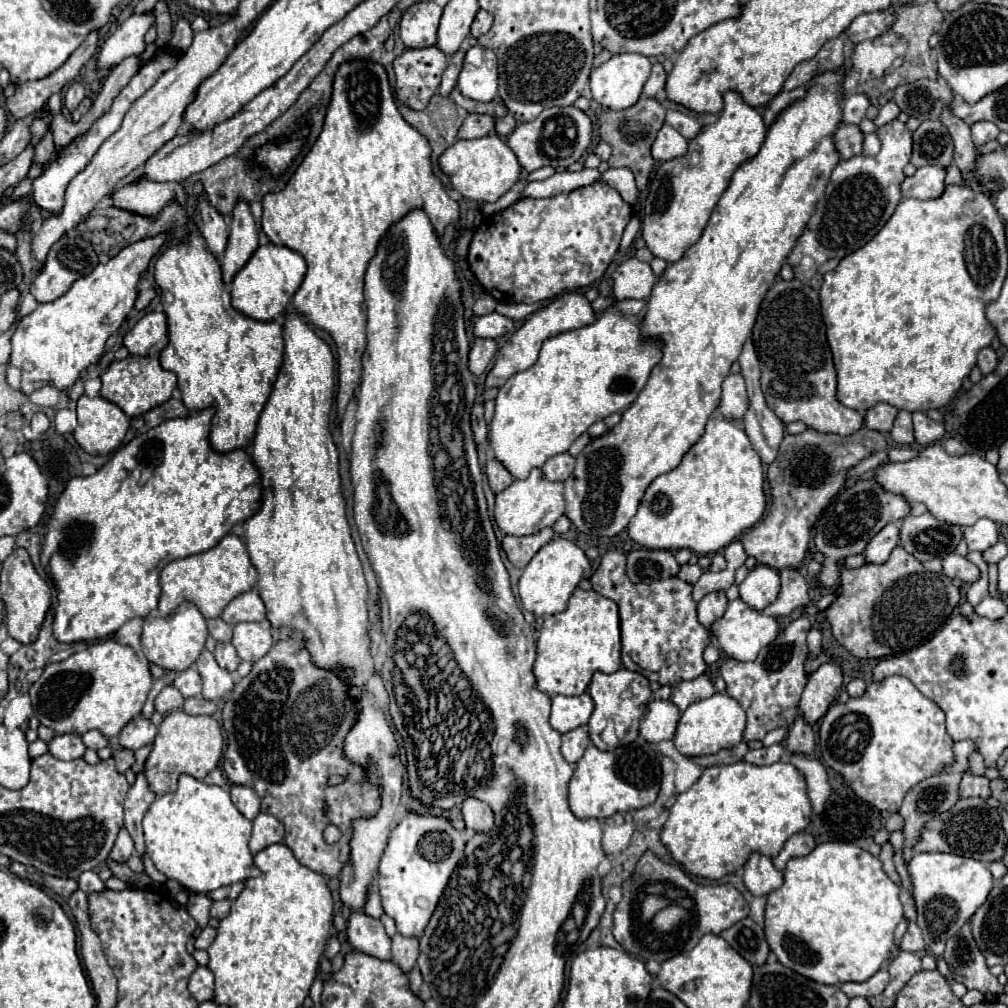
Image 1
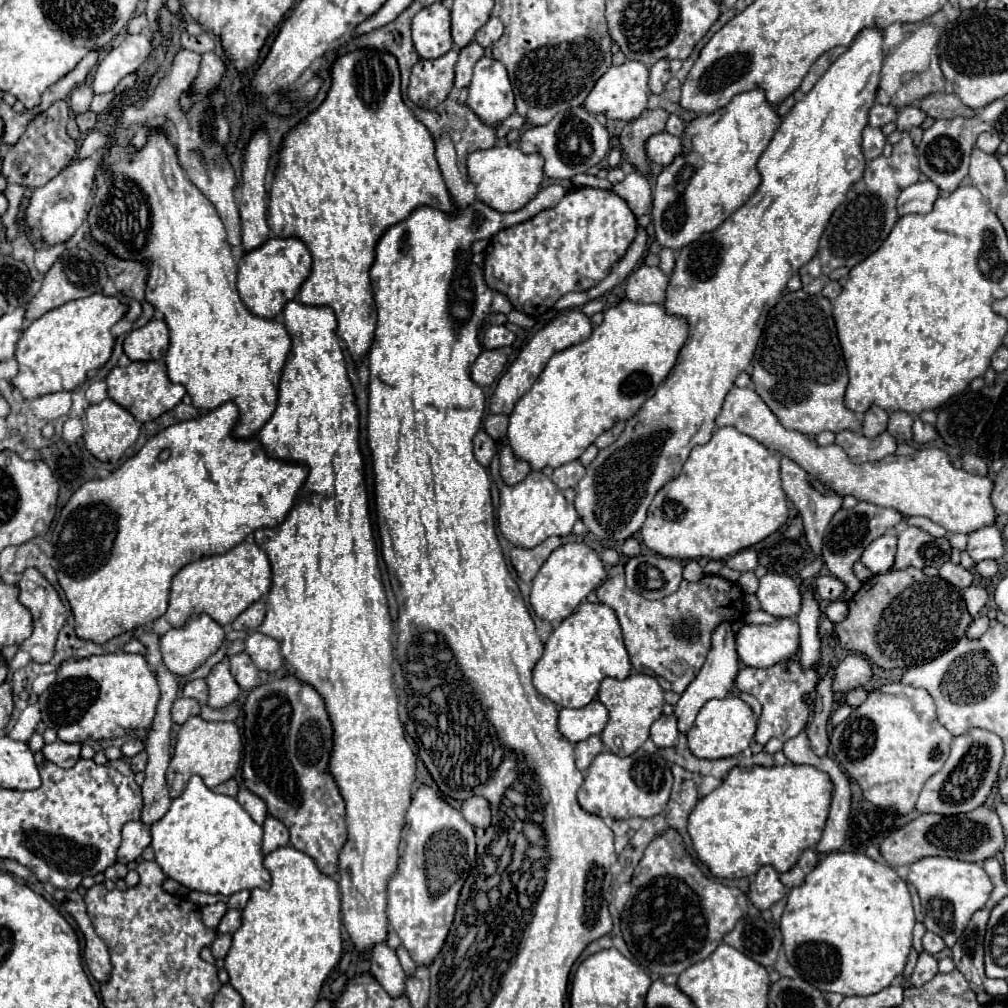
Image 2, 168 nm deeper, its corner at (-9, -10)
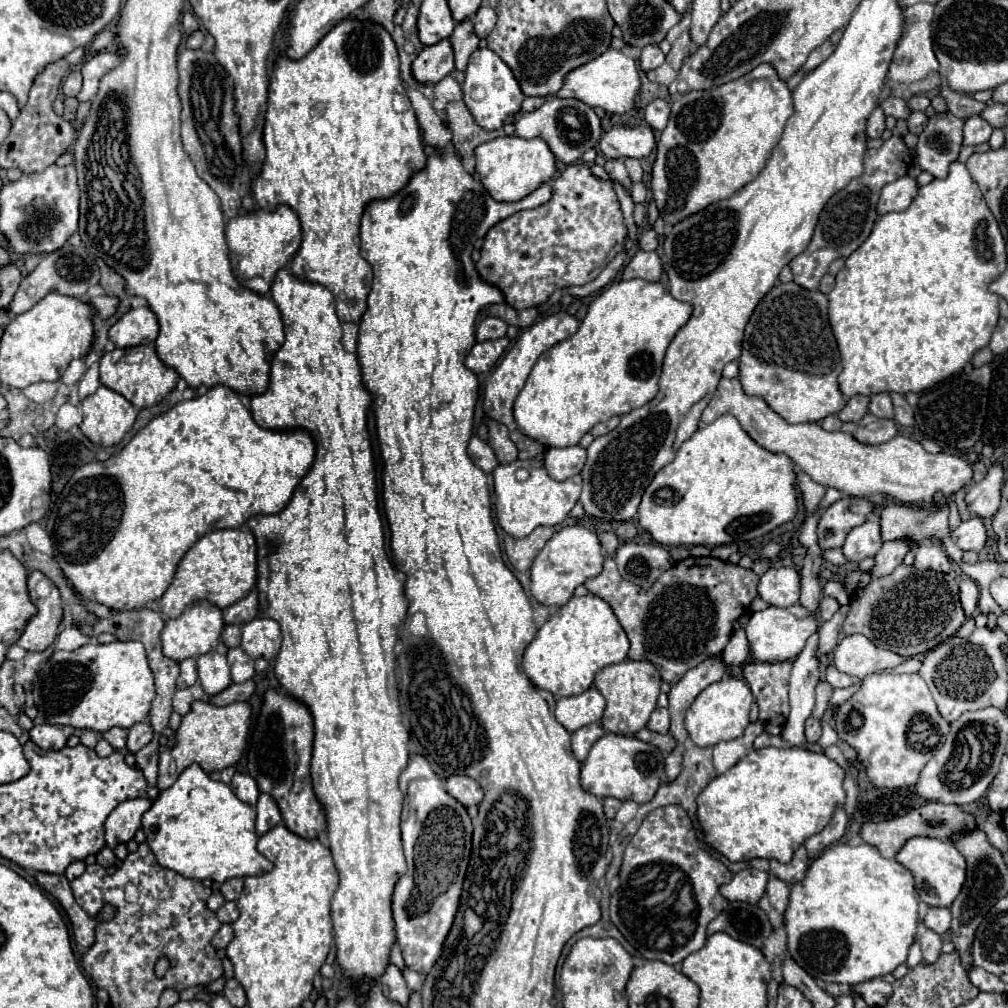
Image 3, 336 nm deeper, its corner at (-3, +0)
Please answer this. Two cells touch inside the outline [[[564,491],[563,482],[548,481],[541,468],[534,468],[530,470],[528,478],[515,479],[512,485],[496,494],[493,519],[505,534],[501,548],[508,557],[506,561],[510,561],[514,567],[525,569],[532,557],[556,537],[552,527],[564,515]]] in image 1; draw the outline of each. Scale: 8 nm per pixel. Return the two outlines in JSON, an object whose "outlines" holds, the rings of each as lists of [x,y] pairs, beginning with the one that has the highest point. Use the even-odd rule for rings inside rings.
{"outlines":[[[[541,468],[531,469],[528,478],[515,479],[512,485],[496,494],[493,519],[505,535],[535,535],[546,527],[553,527],[556,520],[564,515],[564,491],[563,482],[548,481]]],[[[546,527],[535,535],[525,537],[505,535],[501,548],[504,549],[504,553],[508,557],[506,561],[510,561],[518,569],[525,569],[532,557],[555,537],[556,534],[552,527]]]]}

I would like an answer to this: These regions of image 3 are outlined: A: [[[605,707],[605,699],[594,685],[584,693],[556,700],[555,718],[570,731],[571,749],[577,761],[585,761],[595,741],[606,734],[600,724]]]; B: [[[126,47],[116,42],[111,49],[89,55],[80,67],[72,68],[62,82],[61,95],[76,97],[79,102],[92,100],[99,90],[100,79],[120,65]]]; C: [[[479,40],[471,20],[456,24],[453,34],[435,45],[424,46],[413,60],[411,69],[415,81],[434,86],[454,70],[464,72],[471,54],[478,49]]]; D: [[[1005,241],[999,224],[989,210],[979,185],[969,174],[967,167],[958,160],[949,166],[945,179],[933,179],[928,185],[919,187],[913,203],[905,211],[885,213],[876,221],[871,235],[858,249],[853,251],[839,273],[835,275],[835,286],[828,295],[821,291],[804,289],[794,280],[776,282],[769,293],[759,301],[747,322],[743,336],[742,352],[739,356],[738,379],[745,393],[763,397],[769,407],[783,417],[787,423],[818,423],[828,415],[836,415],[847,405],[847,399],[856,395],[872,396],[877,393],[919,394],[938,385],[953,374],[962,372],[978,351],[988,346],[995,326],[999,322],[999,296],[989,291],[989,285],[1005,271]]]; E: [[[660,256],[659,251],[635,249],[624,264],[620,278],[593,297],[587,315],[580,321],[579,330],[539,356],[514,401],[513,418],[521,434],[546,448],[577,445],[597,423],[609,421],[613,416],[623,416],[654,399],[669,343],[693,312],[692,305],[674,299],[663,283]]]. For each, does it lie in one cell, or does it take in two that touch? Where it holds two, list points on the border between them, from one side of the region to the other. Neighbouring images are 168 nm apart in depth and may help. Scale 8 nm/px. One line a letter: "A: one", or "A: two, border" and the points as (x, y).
A: two, border (599, 722), (591, 722), (570, 733)
B: two, border (79, 67), (81, 88), (76, 95), (77, 97)
C: two, border (448, 38), (453, 52), (453, 66), (455, 69)
D: two, border (828, 295), (827, 318), (842, 366), (837, 384), (840, 393), (846, 399)
E: two, border (619, 278), (641, 279), (662, 281)

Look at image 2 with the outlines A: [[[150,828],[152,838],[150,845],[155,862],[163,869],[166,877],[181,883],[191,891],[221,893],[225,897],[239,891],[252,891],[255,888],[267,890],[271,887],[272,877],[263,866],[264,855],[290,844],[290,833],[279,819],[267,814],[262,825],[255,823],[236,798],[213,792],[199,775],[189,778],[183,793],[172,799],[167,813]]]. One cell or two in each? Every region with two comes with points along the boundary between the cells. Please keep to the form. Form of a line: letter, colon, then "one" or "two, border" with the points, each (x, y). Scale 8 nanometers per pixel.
A: two, border (262, 825), (261, 850), (264, 854)

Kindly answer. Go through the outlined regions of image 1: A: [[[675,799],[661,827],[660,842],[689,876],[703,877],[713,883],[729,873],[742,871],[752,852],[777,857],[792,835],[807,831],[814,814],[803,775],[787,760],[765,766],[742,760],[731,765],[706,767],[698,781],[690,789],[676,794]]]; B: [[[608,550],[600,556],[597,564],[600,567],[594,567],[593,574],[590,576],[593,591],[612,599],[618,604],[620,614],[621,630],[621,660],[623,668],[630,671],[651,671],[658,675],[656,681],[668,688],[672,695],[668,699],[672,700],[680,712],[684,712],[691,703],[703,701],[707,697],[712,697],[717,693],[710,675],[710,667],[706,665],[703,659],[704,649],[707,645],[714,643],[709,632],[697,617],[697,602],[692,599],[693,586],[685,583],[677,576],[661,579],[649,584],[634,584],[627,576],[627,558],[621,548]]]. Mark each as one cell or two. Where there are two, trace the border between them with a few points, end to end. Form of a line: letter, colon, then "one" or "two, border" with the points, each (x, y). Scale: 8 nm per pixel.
A: one
B: two, border (708, 673), (680, 680), (669, 689)

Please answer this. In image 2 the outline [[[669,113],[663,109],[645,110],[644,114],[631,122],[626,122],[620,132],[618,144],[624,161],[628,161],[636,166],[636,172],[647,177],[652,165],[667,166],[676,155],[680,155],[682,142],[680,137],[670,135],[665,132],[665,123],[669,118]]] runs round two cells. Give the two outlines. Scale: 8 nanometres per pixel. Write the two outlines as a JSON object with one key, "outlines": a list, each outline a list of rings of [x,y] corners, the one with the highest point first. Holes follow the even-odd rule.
{"outlines":[[[[663,109],[645,110],[644,114],[631,122],[626,122],[620,132],[618,144],[624,161],[636,166],[636,172],[647,177],[652,167],[646,156],[646,141],[651,134],[665,132],[669,113]]],[[[667,132],[651,134],[646,141],[646,156],[651,165],[667,166],[676,155],[680,155],[682,142],[680,137]]]]}

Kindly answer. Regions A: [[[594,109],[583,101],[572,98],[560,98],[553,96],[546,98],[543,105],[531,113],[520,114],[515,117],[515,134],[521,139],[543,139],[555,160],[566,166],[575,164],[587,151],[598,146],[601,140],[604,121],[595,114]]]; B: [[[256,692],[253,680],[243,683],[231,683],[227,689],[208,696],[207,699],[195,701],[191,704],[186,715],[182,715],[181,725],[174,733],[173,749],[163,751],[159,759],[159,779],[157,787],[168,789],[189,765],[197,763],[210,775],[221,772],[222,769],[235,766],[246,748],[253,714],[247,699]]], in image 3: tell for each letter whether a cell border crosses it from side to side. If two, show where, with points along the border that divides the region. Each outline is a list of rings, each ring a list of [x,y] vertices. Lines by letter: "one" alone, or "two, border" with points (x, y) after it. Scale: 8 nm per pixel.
A: one
B: two, border (207, 699), (217, 706), (224, 706), (235, 701), (246, 702)

